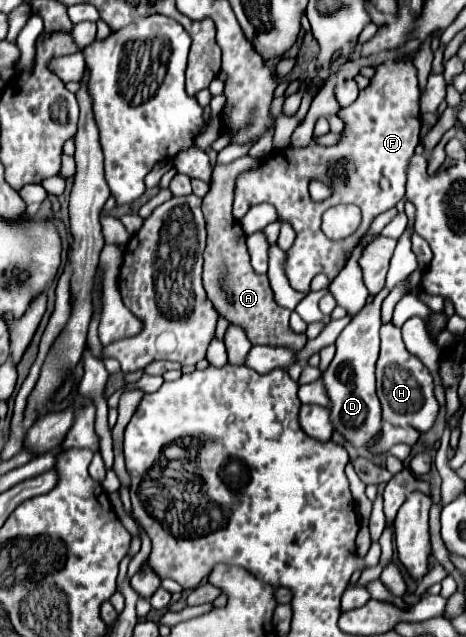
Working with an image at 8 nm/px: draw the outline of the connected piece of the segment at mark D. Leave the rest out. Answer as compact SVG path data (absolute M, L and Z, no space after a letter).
M383 288L371 304L367 304L347 326L345 330L339 334L335 346L337 346L337 354L331 360L329 368L323 372L323 386L327 390L327 396L331 400L331 424L335 428L335 432L339 432L343 436L343 440L347 440L349 444L353 444L357 450L359 448L367 448L379 434L381 434L381 404L379 398L375 394L375 362L377 362L377 354L379 354L379 326L381 326L381 302L383 298L389 294L389 288Z

